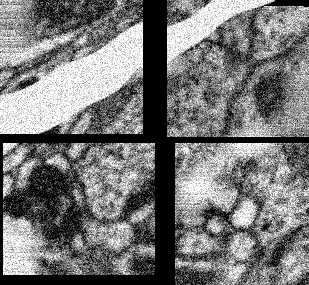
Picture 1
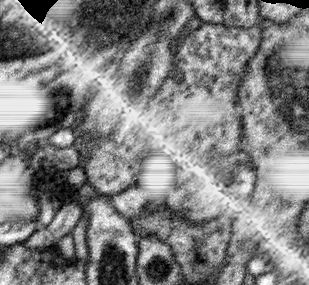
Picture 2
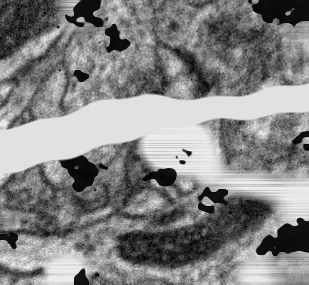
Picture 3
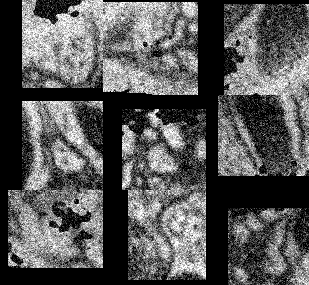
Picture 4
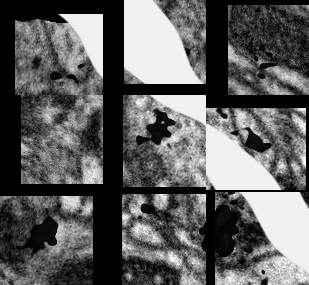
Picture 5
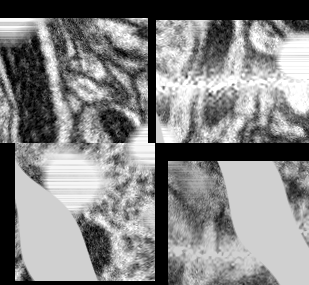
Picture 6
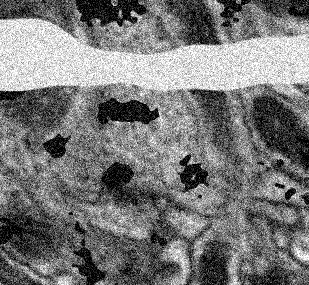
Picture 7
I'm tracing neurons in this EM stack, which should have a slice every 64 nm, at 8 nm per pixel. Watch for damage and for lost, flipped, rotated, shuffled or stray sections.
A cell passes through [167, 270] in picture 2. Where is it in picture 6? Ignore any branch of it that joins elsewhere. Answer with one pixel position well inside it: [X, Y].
[179, 127]

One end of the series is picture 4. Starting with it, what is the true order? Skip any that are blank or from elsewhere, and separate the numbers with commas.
4, 6, 7, 2, 1, 5, 3

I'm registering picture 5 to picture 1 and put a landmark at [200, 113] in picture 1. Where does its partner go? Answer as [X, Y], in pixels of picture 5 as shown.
[143, 109]

